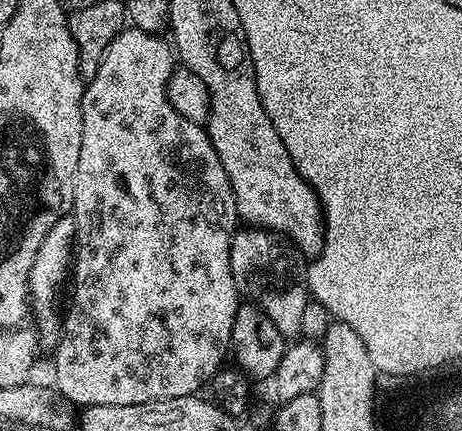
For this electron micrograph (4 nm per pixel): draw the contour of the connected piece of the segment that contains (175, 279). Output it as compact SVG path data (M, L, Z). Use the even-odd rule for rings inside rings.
M128 26L120 35L113 37L109 49L105 49L101 69L97 69L97 77L86 80L83 88L81 157L77 157L77 173L71 202L71 211L75 217L73 248L75 292L71 295L71 308L68 309L67 315L65 311L62 316L59 343L53 349L54 390L79 409L93 405L141 405L202 392L202 387L209 381L211 383L220 374L223 358L228 358L231 350L233 321L241 296L239 296L240 288L231 272L229 253L231 236L235 234L240 218L233 189L225 173L225 165L221 165L221 157L217 157L217 149L213 149L211 139L207 136L206 126L189 121L189 117L181 117L181 113L177 113L177 109L173 109L169 101L167 86L176 66L177 56L172 44L162 34Z

